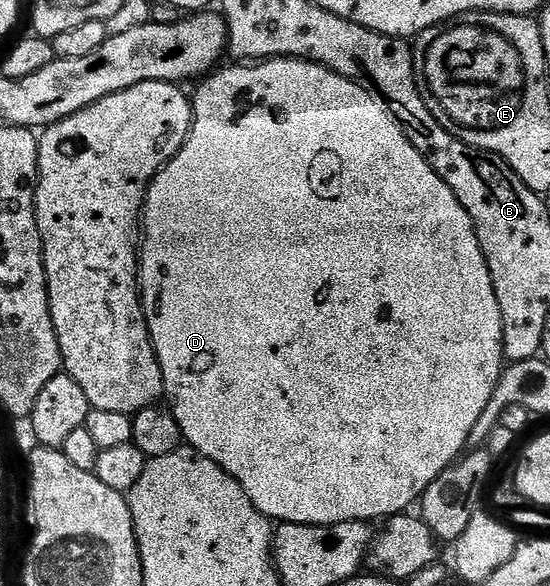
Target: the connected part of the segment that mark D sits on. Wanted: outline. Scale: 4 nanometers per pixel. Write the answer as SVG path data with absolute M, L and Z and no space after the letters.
M269 58L255 64L231 65L217 69L197 85L201 86L196 90L196 98L194 94L191 99L192 127L188 139L182 144L180 151L154 175L148 186L148 194L144 197L142 241L138 246L138 285L144 303L144 319L148 322L148 331L152 337L152 347L162 368L167 409L171 410L174 420L178 420L181 439L191 449L197 450L203 458L214 460L214 464L234 476L234 480L242 484L246 496L250 496L254 508L270 520L307 526L333 526L339 522L362 522L373 520L372 518L387 520L393 514L402 514L415 507L426 488L430 488L432 481L465 453L470 432L474 424L478 424L478 416L482 416L486 404L490 404L490 396L494 396L500 372L506 365L502 312L498 308L498 296L494 292L486 256L478 244L474 224L466 208L458 204L458 196L450 192L450 184L446 184L446 180L442 180L442 176L438 176L438 172L430 168L418 148L414 148L414 144L410 144L410 140L404 135L404 127L400 125L399 120L367 85L342 76L325 66L319 66L317 62L307 62L304 58Z

